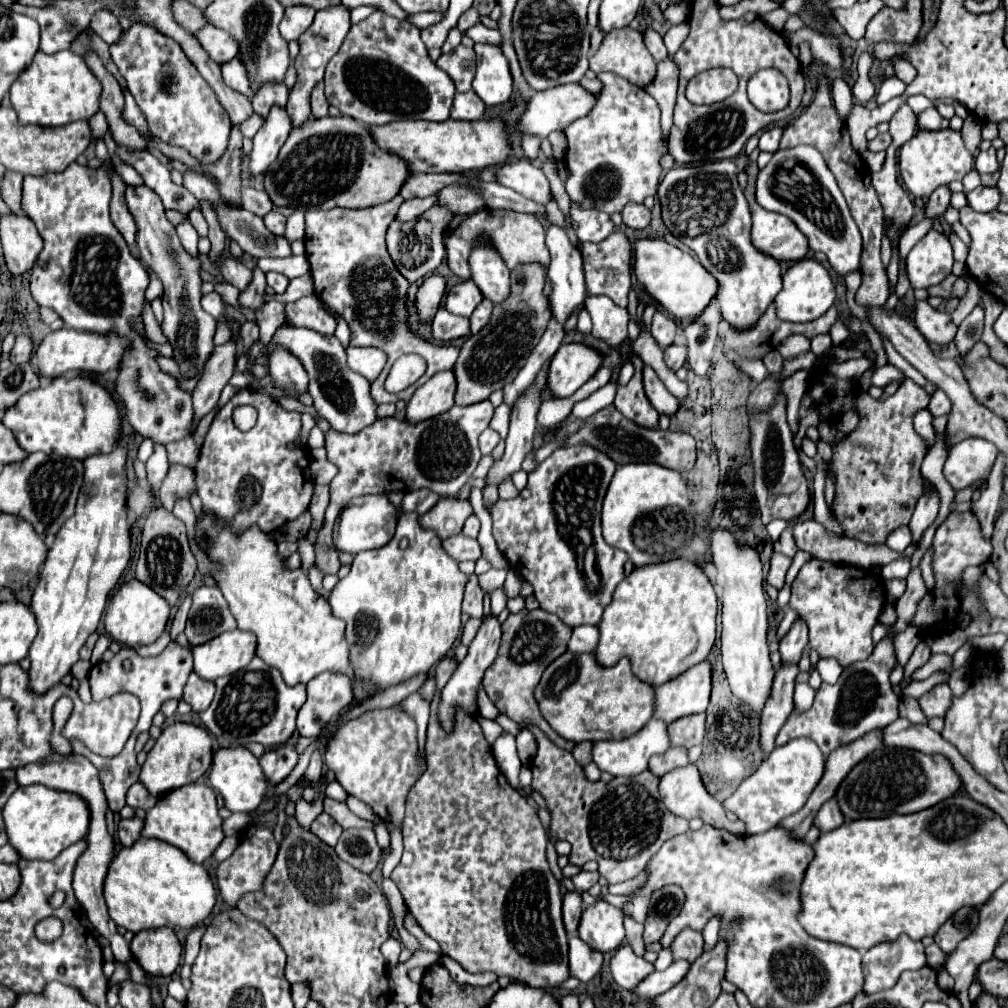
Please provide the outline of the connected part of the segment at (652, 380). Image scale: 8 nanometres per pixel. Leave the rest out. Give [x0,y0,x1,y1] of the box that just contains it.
[642,364,678,414]

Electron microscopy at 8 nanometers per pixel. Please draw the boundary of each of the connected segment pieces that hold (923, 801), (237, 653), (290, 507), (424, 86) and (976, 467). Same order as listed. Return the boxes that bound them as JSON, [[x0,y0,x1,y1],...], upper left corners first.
[[836,746,960,820],[192,630,256,680],[196,390,312,534],[324,12,456,126],[944,438,998,492]]

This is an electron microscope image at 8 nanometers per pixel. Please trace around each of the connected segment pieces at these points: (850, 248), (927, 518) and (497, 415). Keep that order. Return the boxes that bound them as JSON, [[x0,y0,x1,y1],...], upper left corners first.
[[756,146,862,278],[908,492,938,544],[490,404,510,438]]

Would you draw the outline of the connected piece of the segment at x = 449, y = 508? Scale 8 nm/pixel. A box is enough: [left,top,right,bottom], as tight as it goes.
[418,498,472,540]

